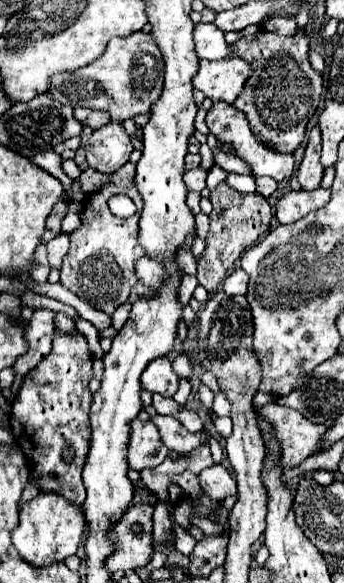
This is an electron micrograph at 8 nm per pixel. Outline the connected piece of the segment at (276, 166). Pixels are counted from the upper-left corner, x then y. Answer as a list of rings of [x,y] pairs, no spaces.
[[[222,101],[214,103],[212,109],[210,109],[208,115],[206,115],[206,125],[208,125],[210,133],[216,135],[218,141],[228,143],[228,145],[234,147],[234,153],[252,167],[252,173],[254,173],[254,175],[268,175],[268,177],[272,177],[272,179],[276,179],[276,181],[282,181],[282,179],[292,177],[292,173],[294,173],[294,155],[278,153],[278,151],[262,145],[262,143],[254,137],[254,133],[250,131],[246,117],[242,117],[242,113],[238,113],[238,109],[234,109],[232,105],[226,105],[226,103],[222,103]]]

